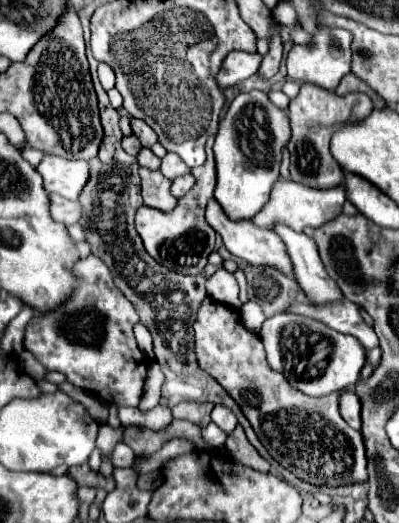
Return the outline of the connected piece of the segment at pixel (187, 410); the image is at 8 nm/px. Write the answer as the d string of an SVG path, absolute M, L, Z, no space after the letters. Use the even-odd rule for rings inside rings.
M180 402L172 408L172 416L186 418L190 422L196 422L200 428L206 428L212 422L210 420L212 408L214 406L210 402Z

